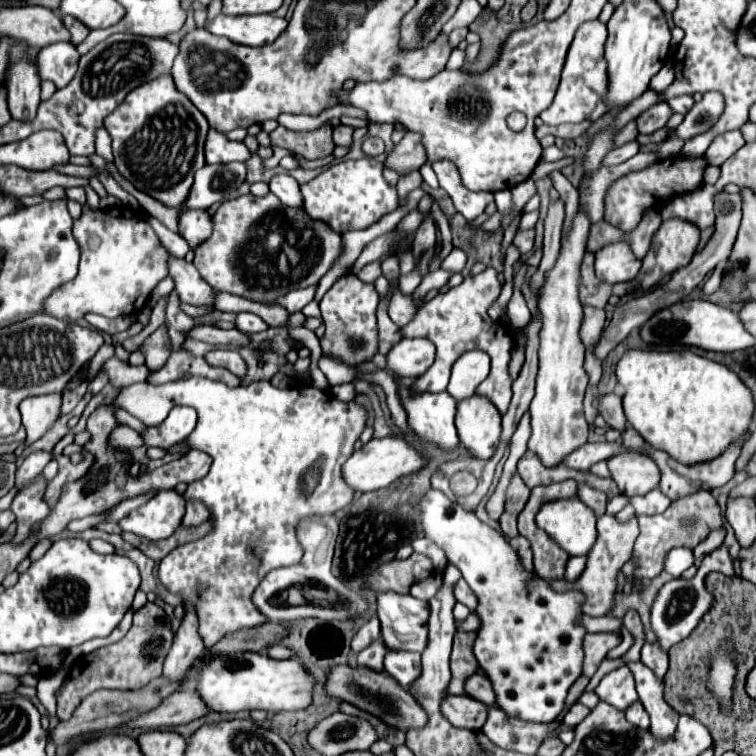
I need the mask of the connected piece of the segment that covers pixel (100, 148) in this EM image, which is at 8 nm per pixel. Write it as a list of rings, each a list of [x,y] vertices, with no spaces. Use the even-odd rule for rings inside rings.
[[[101,127],[101,129],[97,129],[97,141],[95,141],[95,145],[97,145],[97,155],[101,155],[105,161],[113,163],[111,137],[109,137],[109,133],[107,133],[103,127]]]

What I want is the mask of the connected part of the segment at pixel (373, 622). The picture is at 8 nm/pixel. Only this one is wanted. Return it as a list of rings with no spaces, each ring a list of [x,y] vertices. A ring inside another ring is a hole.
[[[373,615],[359,631],[357,631],[357,635],[353,637],[353,643],[351,643],[351,649],[355,651],[355,653],[359,653],[361,649],[365,649],[365,647],[369,647],[373,641],[377,641],[381,637],[381,631],[379,631],[379,619]]]

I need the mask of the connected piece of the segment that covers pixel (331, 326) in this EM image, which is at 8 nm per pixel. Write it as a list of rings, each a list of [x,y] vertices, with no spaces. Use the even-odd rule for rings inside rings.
[[[357,277],[339,279],[321,299],[321,313],[325,321],[325,335],[319,339],[323,357],[337,357],[345,365],[359,365],[371,361],[377,353],[377,303],[379,295],[373,285],[359,281]],[[359,339],[365,343],[361,349],[353,349],[351,341]]]

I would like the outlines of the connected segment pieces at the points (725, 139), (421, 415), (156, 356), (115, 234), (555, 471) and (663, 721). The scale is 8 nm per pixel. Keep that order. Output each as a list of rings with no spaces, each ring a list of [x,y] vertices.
[[[727,131],[725,135],[717,135],[713,139],[705,157],[707,157],[709,165],[723,165],[743,145],[745,145],[745,141],[743,141],[741,131]]]
[[[399,385],[399,399],[407,413],[407,423],[425,441],[437,443],[447,451],[459,445],[455,429],[457,401],[447,393],[413,393],[409,385]]]
[[[161,325],[151,337],[145,339],[145,343],[141,345],[141,351],[145,353],[145,365],[149,367],[149,371],[157,371],[165,365],[169,353],[171,353],[171,339],[167,333],[167,327]]]
[[[83,205],[83,213],[73,221],[73,237],[81,249],[79,273],[67,285],[55,289],[43,303],[43,313],[55,319],[79,321],[87,313],[97,313],[107,319],[131,315],[145,307],[151,291],[169,275],[169,255],[159,237],[143,217],[125,205],[111,209],[91,209]]]
[[[527,451],[525,457],[521,457],[517,469],[519,469],[519,475],[521,475],[521,479],[525,481],[525,485],[529,489],[539,487],[539,485],[551,485],[551,483],[559,483],[559,481],[571,479],[567,475],[569,471],[567,471],[565,465],[547,469],[547,467],[543,467],[543,463],[531,451]]]
[[[641,661],[627,663],[627,667],[635,675],[639,701],[651,717],[651,733],[659,739],[671,737],[671,733],[675,733],[679,713],[673,711],[663,699],[663,681]]]

